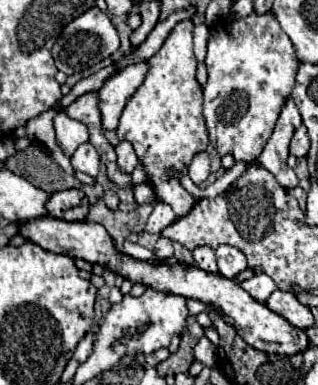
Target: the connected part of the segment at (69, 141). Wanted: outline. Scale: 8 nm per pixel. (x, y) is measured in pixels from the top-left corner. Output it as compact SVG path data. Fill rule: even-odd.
M57 113L53 119L53 125L55 125L55 133L57 133L57 143L69 157L75 153L75 149L81 143L89 141L87 125L83 125L81 121L69 119L65 113Z

